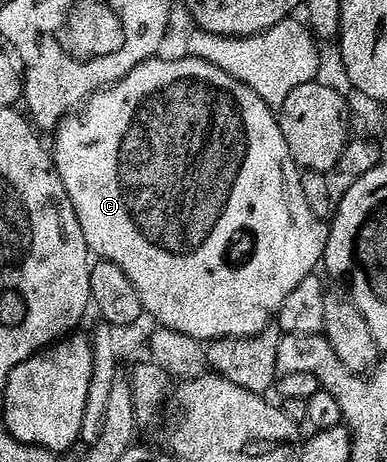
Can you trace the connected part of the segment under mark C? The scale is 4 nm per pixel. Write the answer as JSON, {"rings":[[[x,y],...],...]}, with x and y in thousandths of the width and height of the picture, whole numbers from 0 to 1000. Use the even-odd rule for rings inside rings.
{"rings":[[[395,123],[375,132],[375,136],[359,136],[354,145],[336,149],[336,158],[315,165],[302,180],[292,180],[245,199],[225,216],[222,229],[214,234],[214,238],[220,236],[217,249],[196,251],[194,245],[178,245],[145,268],[140,277],[145,303],[129,310],[134,344],[145,353],[145,372],[150,374],[150,383],[160,383],[160,400],[191,444],[191,461],[202,470],[202,487],[212,487],[212,513],[222,513],[222,530],[227,532],[230,545],[240,554],[305,574],[326,591],[326,600],[336,600],[346,626],[357,626],[364,667],[411,706],[437,708],[460,721],[488,725],[519,738],[654,725],[674,716],[677,710],[695,706],[698,677],[713,675],[729,660],[729,652],[739,652],[739,639],[749,634],[749,626],[760,626],[760,617],[770,617],[770,608],[780,608],[780,600],[809,593],[829,576],[837,556],[837,532],[848,519],[848,491],[842,489],[840,476],[817,474],[811,461],[801,461],[801,444],[791,444],[791,426],[780,426],[780,400],[775,398],[778,364],[767,361],[765,351],[749,340],[749,323],[739,323],[739,297],[729,297],[724,262],[708,247],[705,234],[693,232],[687,219],[677,219],[677,210],[667,210],[667,201],[656,201],[656,193],[625,184],[625,175],[594,167],[594,158],[574,158],[574,149],[543,141],[543,132],[522,132],[519,128],[494,123],[473,123],[475,128],[413,126]]]}

